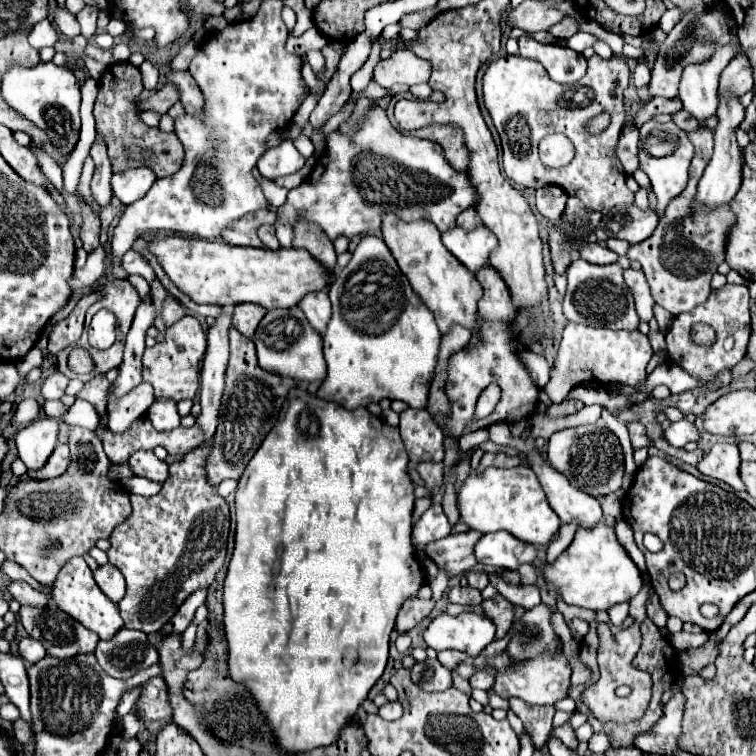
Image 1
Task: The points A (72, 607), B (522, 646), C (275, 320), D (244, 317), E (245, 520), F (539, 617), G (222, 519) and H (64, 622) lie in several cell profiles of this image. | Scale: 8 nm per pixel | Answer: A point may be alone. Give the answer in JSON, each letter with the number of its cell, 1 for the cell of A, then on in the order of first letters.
{"A":1,"B":2,"C":3,"D":4,"E":5,"F":2,"G":6,"H":7}

